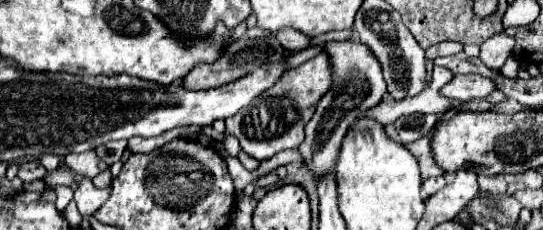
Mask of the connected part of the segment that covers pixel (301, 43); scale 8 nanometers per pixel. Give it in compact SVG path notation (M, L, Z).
M292 28L278 30L274 36L284 46L286 52L300 52L300 50L304 50L304 48L310 46L310 38L304 36L304 34L300 34L298 30L292 30Z

